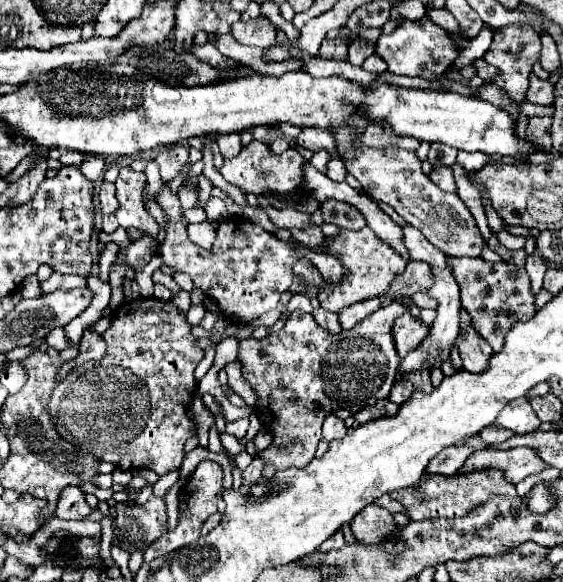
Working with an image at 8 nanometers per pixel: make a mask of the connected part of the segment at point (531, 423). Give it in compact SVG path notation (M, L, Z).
M527 398L513 400L509 406L505 406L505 410L501 410L501 414L495 422L495 426L509 428L515 434L531 434L531 432L539 430L539 424L541 424L541 420L533 412Z

